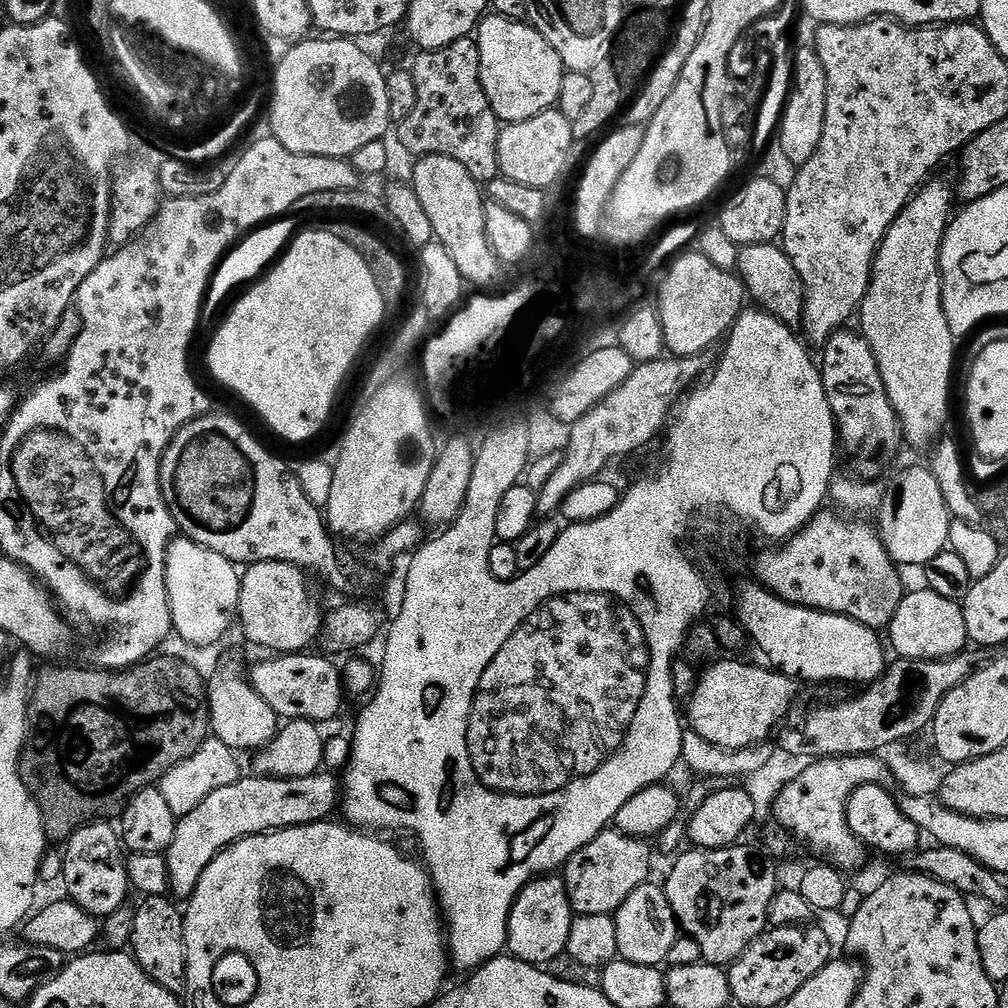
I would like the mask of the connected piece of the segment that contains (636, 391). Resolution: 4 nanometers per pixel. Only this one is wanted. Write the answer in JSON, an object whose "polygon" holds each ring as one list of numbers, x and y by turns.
{"polygon":[[703,355,681,356,636,364,630,378,626,378,618,390,571,425,570,442,562,453,561,465,538,491,537,513,544,518,555,517,572,490,588,481,595,481,607,464,646,447,656,435,659,437,682,397,705,375,704,359]]}

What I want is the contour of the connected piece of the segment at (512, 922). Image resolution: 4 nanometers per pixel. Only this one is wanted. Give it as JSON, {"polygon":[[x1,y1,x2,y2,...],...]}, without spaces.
{"polygon":[[545,874,531,880,516,896,508,915,507,951,527,964,547,966,554,958,565,955,573,919,570,898,559,875]]}

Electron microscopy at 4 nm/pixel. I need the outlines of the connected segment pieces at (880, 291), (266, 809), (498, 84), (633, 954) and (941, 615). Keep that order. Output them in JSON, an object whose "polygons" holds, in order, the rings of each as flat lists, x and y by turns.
{"polygons":[[[932,178,927,181,917,191,916,195,908,201,905,208,898,214,898,218,894,218,894,222,890,226,890,230,885,234,884,240,880,244,879,250,876,252,876,260,872,263,872,281,868,287,867,294,860,304,858,313,859,331,862,333,865,342,870,346,870,350,874,354,874,358,878,362,878,370,882,374,882,382,886,386,886,394,890,398,890,406,894,406,894,410,900,419,900,425,904,431,904,439,907,447,931,449,933,445,941,439,940,431,944,428,944,423,948,420,948,395,952,392,952,363,956,360,956,344,950,326,946,322,946,314,944,313,944,303,942,302,942,282,940,281,940,251,942,250,942,242,944,235,948,233,948,226,954,219,954,207,952,208,952,196,954,200,954,188,947,184,944,180,936,180]],[[324,770,314,776,306,778,282,778,274,780,265,778,259,774,252,777,242,778,234,782,234,786,222,786,214,790,214,794,207,796,202,802,198,802,197,808,190,810,190,814,179,817,176,821,174,838,170,842,167,852,163,853,164,861,170,874,170,892,177,901,187,901,194,894,198,886,198,878,214,862,214,858,222,849,231,844,237,844,248,836,261,836,263,832,277,832,283,828,297,828,300,824,318,824,329,819,332,811,337,811,342,800,342,784,336,780,331,771]],[[488,14,481,19,474,36,480,55,482,90,504,124,522,122,549,111,559,101,566,71,560,55,531,23]],[[649,882,638,886,638,890,634,890,634,894,630,894,630,898,626,898,626,902,622,902,622,906,614,914,614,919,618,930,619,959,638,962,638,966,650,966,651,968,663,965,667,961,670,946,674,946,678,935,678,925,674,910,659,883]],[[921,590,921,592,909,591,905,595,891,624,886,629,887,635,892,639,892,646,890,642,891,651,896,651,895,655,905,660,945,660,947,656,957,656,959,652,965,651,970,644,963,607,957,601,942,598,942,594,927,590]]]}

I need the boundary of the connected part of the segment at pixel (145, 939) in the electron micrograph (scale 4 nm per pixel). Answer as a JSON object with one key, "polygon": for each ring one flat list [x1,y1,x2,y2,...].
{"polygon":[[146,896,135,905,136,917,131,931,130,955,158,986,177,994,186,986,186,942,184,913,168,896]]}

